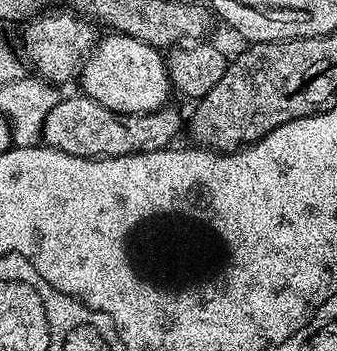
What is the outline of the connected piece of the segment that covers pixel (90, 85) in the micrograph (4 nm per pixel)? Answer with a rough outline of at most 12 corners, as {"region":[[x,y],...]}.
{"region":[[109,32],[78,70],[115,113],[169,104],[161,50]]}

